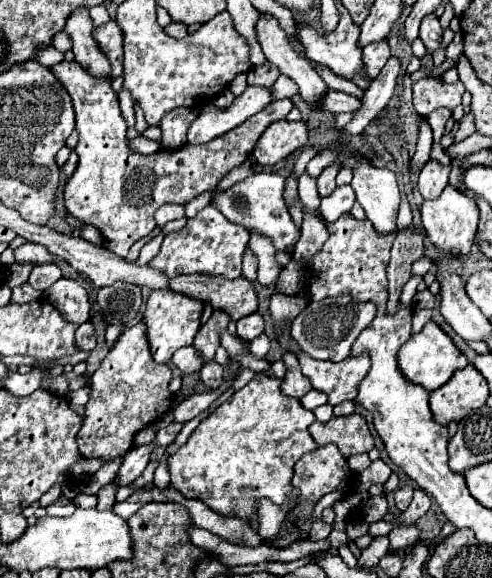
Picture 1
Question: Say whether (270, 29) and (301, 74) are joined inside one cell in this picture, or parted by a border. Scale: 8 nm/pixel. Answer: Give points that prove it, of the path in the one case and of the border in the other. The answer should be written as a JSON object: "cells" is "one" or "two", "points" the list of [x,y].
{"cells":"one","points":[[286,67]]}

